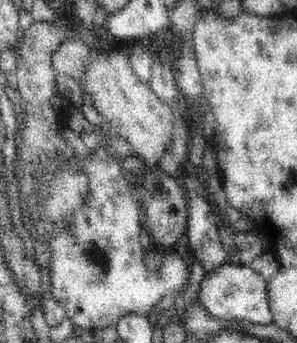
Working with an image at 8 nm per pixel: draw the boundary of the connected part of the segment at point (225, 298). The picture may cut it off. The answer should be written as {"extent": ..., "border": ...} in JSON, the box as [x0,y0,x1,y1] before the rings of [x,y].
{"extent":[197,263,273,325],"border":[[[230,263],[217,267],[207,278],[201,281],[197,303],[218,319],[246,321],[256,325],[273,323],[267,279],[258,275],[258,272],[255,272],[251,266]]]}

